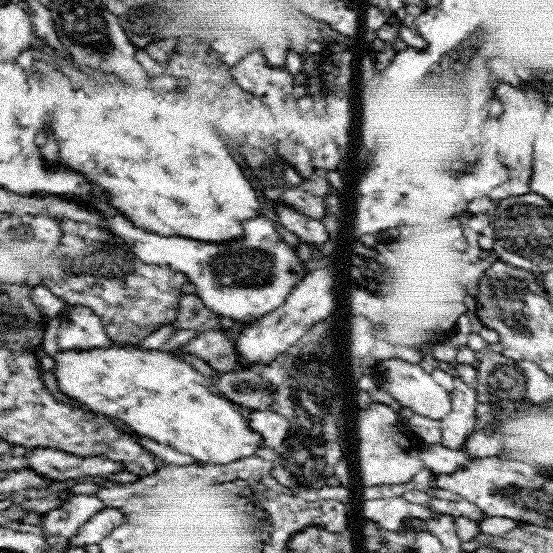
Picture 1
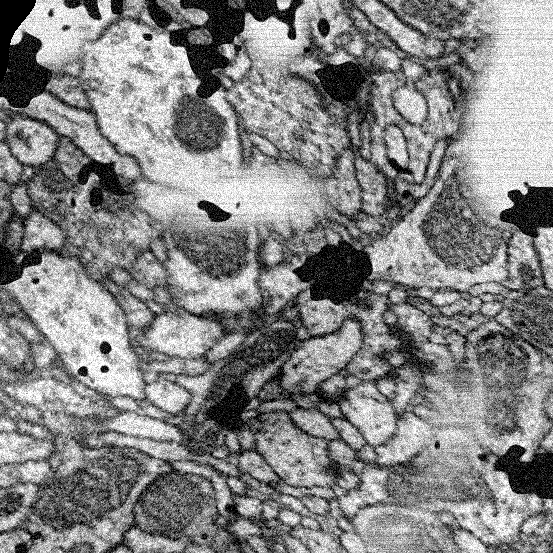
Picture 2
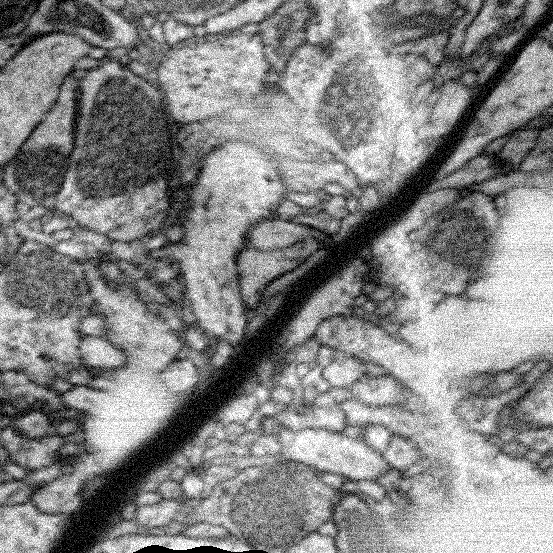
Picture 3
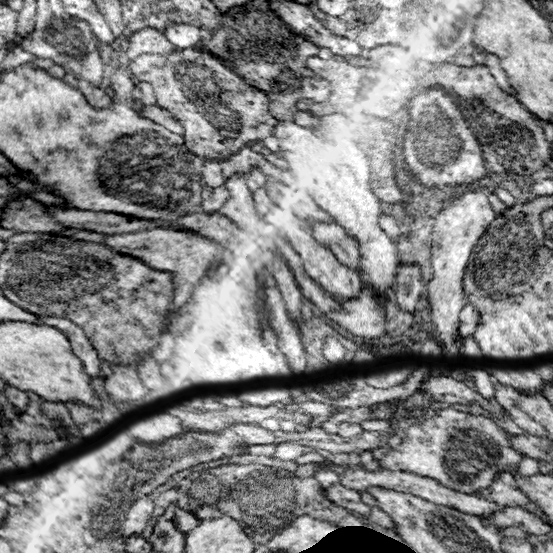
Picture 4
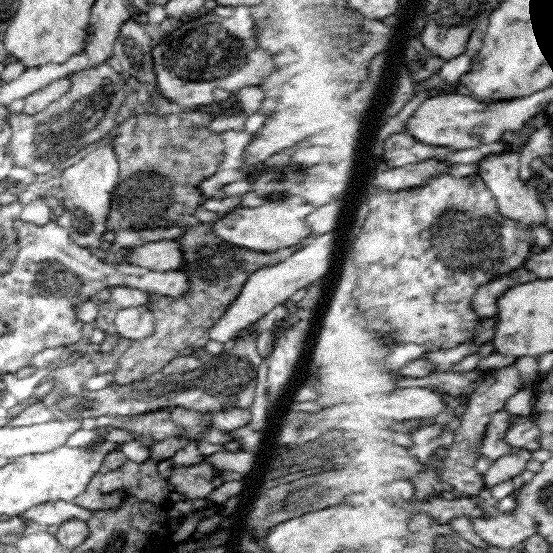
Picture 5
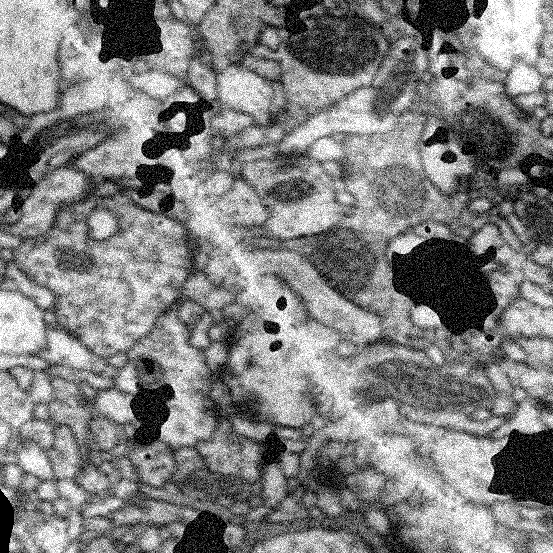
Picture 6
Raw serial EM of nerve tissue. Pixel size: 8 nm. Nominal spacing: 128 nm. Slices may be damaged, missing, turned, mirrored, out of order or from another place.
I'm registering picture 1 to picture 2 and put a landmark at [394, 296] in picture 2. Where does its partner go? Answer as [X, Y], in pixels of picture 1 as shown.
[385, 251]

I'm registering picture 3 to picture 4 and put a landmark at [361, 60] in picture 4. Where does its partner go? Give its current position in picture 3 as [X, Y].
[211, 35]

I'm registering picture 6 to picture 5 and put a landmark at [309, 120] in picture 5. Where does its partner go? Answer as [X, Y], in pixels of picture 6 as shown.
[268, 121]

